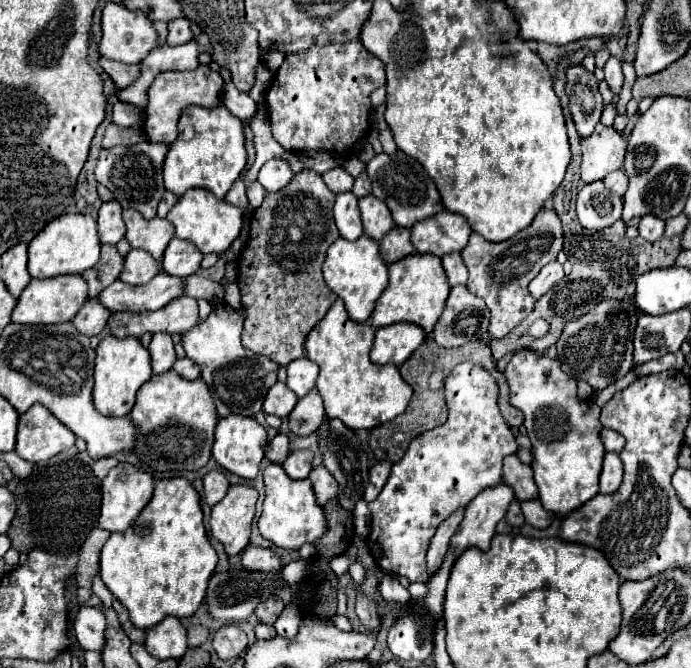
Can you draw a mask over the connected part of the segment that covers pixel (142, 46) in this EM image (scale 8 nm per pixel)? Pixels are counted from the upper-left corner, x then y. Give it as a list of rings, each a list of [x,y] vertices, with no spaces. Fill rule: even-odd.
[[[108,2],[102,10],[102,38],[98,52],[104,58],[118,60],[124,64],[140,64],[158,46],[158,32],[144,12],[130,12],[122,4]]]

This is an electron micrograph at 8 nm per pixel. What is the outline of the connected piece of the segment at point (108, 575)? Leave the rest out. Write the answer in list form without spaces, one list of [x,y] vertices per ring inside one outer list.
[[[186,478],[156,482],[154,494],[126,532],[114,532],[102,548],[100,574],[108,590],[124,602],[136,628],[152,628],[166,616],[192,616],[206,594],[218,556],[206,528],[200,494]]]

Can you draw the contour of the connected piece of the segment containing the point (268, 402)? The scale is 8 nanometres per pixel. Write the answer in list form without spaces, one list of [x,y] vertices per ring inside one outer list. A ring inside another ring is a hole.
[[[276,382],[266,394],[264,412],[284,418],[284,416],[288,416],[292,412],[296,402],[298,402],[298,396],[284,382]]]

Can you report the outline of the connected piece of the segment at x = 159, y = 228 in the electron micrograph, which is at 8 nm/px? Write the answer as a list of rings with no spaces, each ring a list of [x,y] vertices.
[[[128,208],[124,210],[124,222],[126,222],[126,240],[132,248],[146,250],[156,262],[162,260],[162,254],[174,234],[172,222],[166,218],[152,218],[146,220],[140,212]]]

